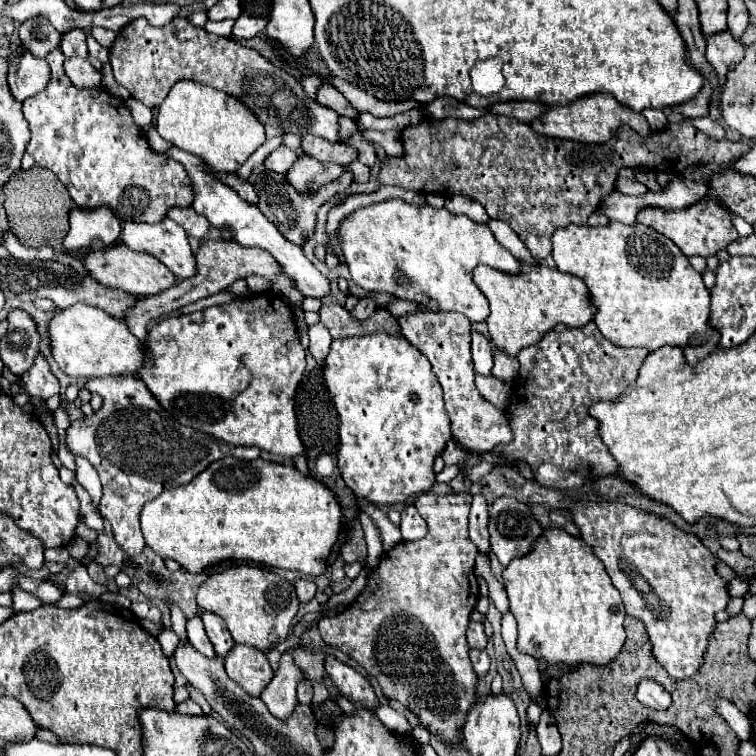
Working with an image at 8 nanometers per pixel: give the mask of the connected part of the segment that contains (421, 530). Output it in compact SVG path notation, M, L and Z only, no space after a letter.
M405 506L405 510L401 512L401 526L399 528L401 528L403 540L419 540L427 532L427 524L419 516L415 506Z

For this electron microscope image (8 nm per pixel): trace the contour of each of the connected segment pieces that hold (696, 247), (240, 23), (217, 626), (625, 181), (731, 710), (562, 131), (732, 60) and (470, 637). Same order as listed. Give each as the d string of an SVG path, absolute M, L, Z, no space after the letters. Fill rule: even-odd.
M705 196L699 204L693 204L691 208L683 208L683 210L657 210L657 208L645 208L643 212L639 212L637 222L661 232L663 236L667 236L669 240L673 240L687 258L691 256L715 256L719 250L725 250L731 242L735 242L739 238L733 222L731 222L731 214L721 206L721 202L713 196Z
M241 14L237 20L235 20L235 26L233 26L233 36L235 38L253 38L257 36L263 28L265 28L267 20L265 18L255 18L255 16L247 16L247 14Z
M205 612L201 618L203 618L203 624L205 624L207 636L209 636L211 644L215 646L215 654L221 656L221 658L225 658L227 652L235 646L235 642L231 640L231 634L227 630L227 626L223 624L223 620L219 616L209 614L209 612Z
M617 178L615 190L621 194L643 194L643 192L647 192L647 188L633 178Z
M717 700L719 714L727 720L727 724L737 732L739 740L751 740L751 724L747 716L743 716L737 706L733 706L729 700Z
M591 94L585 98L579 98L571 104L565 106L553 106L549 108L547 116L541 116L539 120L531 122L531 126L545 136L551 138L563 138L563 140L575 140L575 142L585 142L585 144L603 144L609 140L611 134L619 130L621 124L631 126L639 136L649 136L651 128L643 114L637 114L629 108L623 108L611 94Z
M727 30L707 38L705 60L717 70L721 86L727 82L727 72L743 58L743 54L743 44L739 40L731 40L731 36L727 36Z
M469 622L467 628L467 642L471 648L485 648L487 646L487 636L483 632L483 624L481 622Z

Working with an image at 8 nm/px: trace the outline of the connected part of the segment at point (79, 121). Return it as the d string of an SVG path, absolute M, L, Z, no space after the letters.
M55 48L45 56L51 78L43 92L35 94L31 100L23 102L23 114L31 128L31 142L27 152L35 162L51 170L67 188L71 200L81 208L99 208L107 206L121 222L161 222L167 216L167 208L191 206L193 204L193 186L187 170L177 160L171 160L163 154L151 150L145 134L133 122L129 108L121 98L111 96L103 88L75 88L63 70L65 56L61 48Z

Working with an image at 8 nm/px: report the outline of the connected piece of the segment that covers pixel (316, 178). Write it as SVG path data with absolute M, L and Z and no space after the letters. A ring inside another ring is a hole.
M299 148L297 150L297 162L287 170L285 180L297 192L307 194L307 190L317 192L321 186L337 180L339 174L343 174L343 166L337 166L331 162L319 162L319 160L307 156Z

